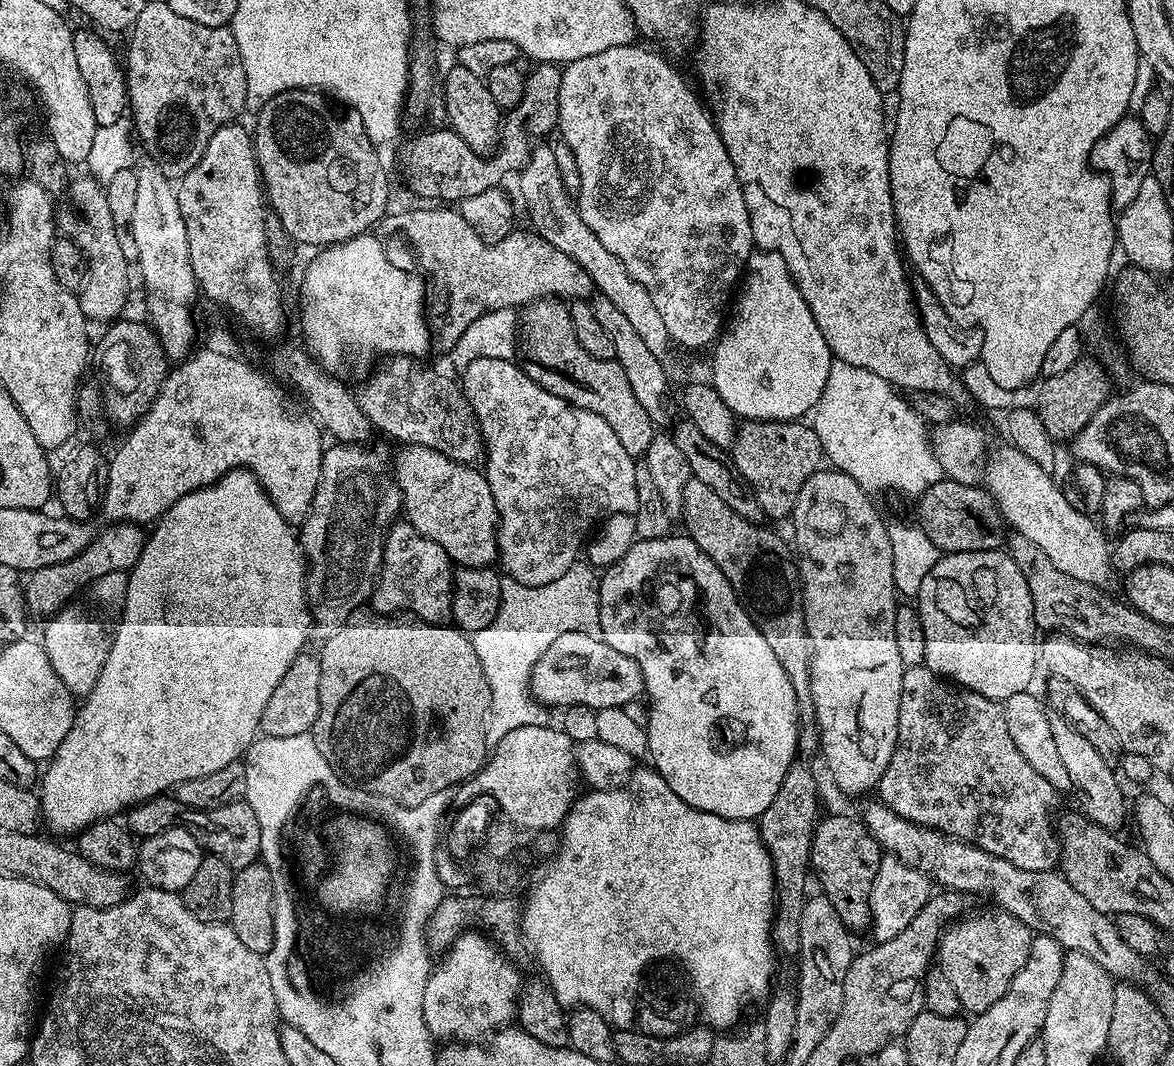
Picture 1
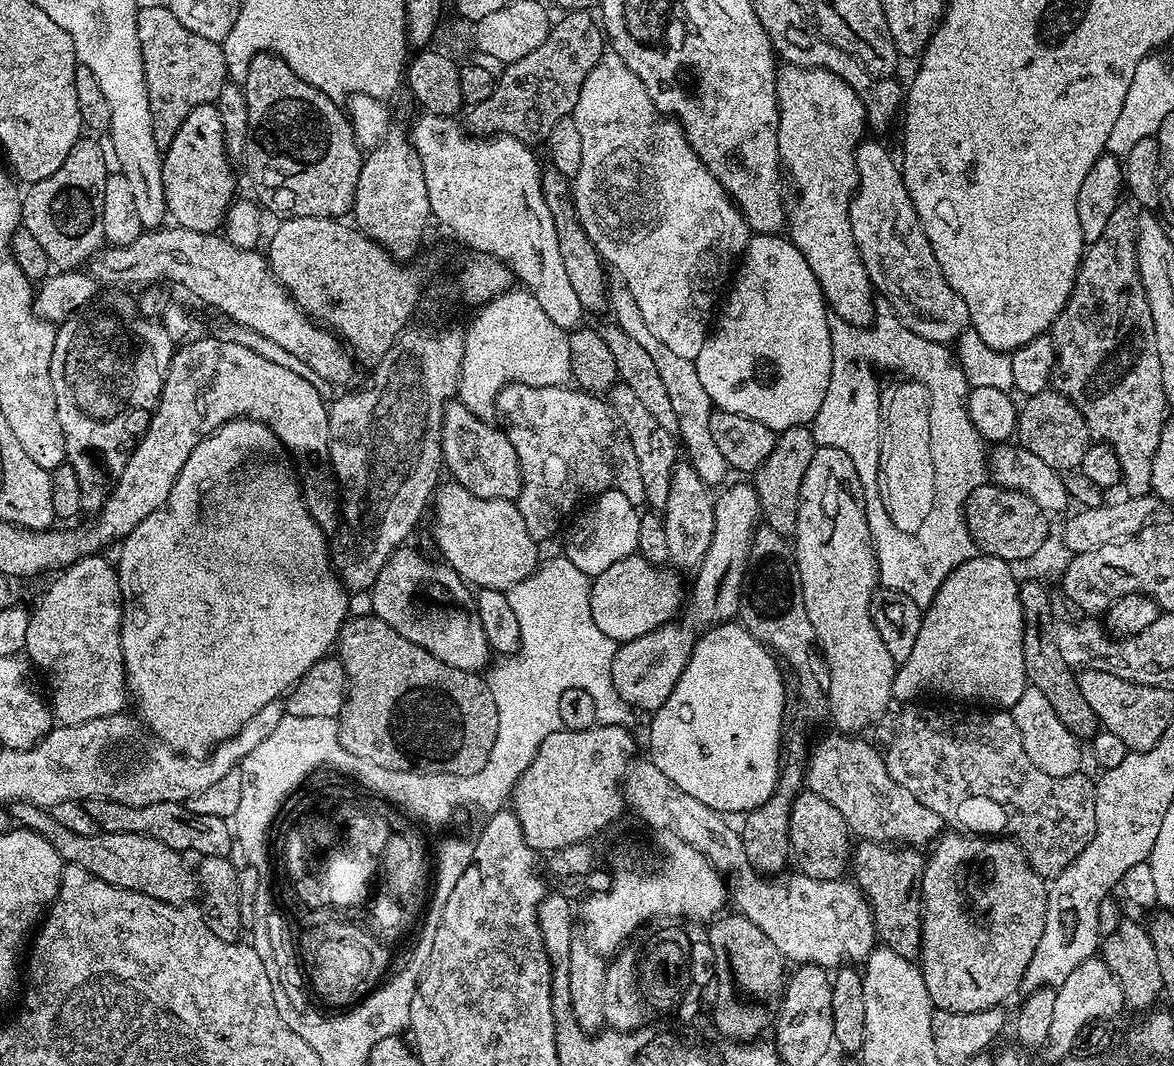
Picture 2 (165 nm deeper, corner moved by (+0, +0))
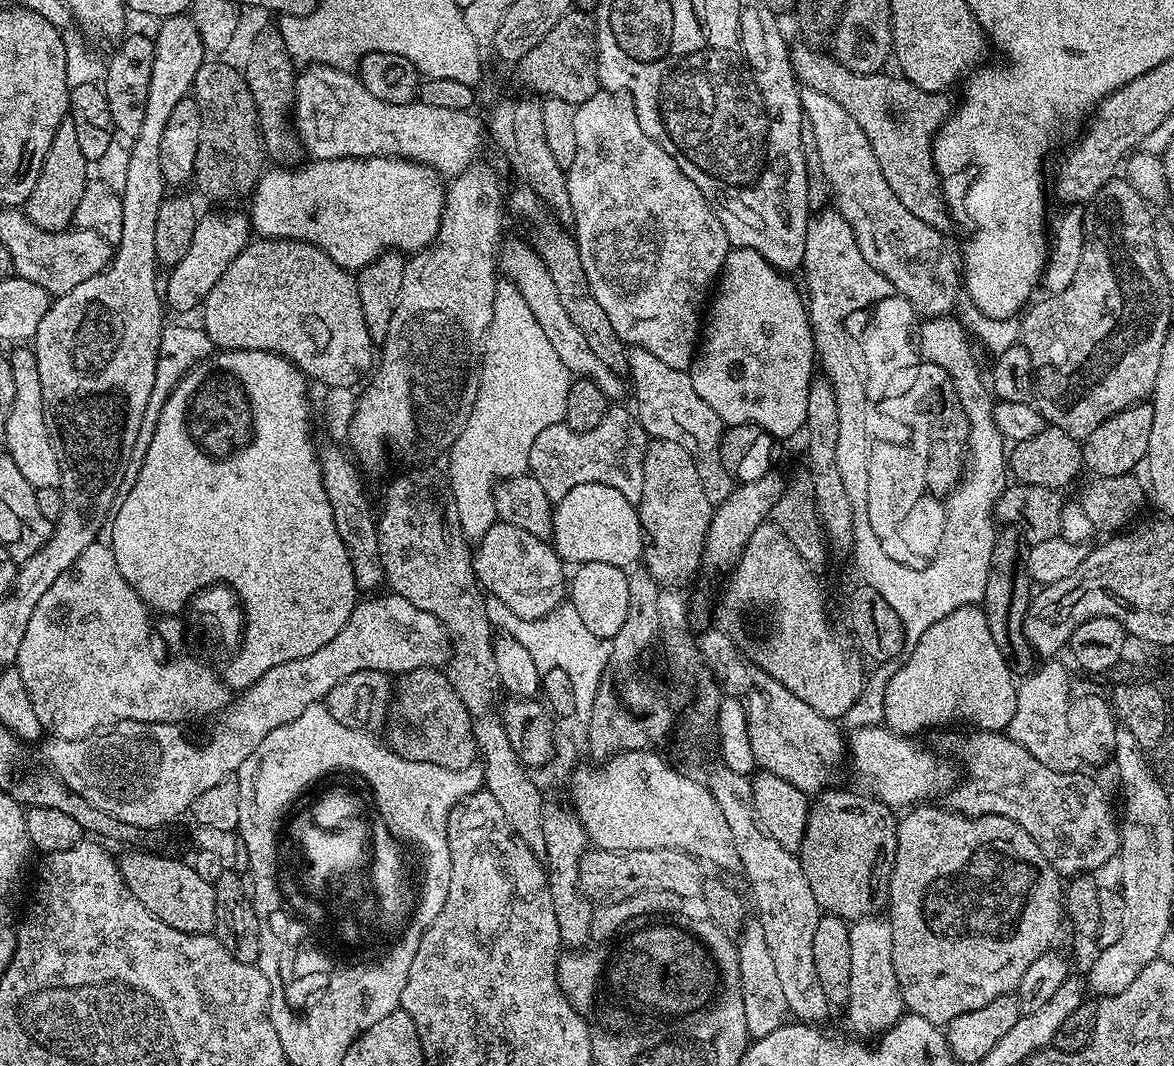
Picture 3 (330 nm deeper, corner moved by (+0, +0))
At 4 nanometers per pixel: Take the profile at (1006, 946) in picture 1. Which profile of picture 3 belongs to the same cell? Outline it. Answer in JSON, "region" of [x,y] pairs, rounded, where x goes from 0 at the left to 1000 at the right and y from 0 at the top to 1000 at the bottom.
{"region":[[[780,756],[771,761],[769,763],[771,765],[768,765],[763,778],[765,794],[761,800],[756,828],[756,837],[758,841],[760,841],[760,859],[758,858],[760,902],[773,948],[790,956],[792,960],[807,962],[810,957],[816,955],[816,951],[823,951],[826,947],[836,947],[836,944],[847,940],[847,936],[865,932],[871,914],[877,910],[877,902],[881,902],[881,899],[884,899],[897,888],[896,881],[903,871],[903,859],[905,863],[905,823],[898,816],[898,812],[894,812],[894,809],[889,804],[881,786],[877,786],[877,782],[874,782],[874,779],[871,779],[871,775],[867,775],[860,767],[821,765],[804,756],[790,757],[794,756]]]}

